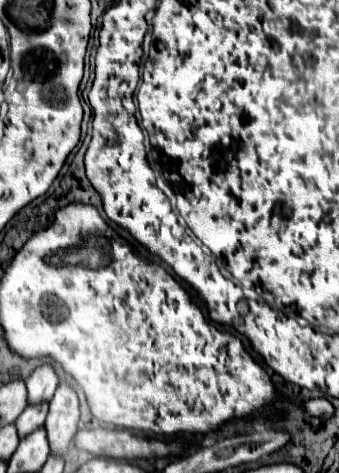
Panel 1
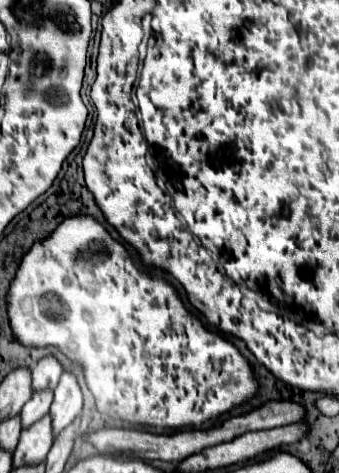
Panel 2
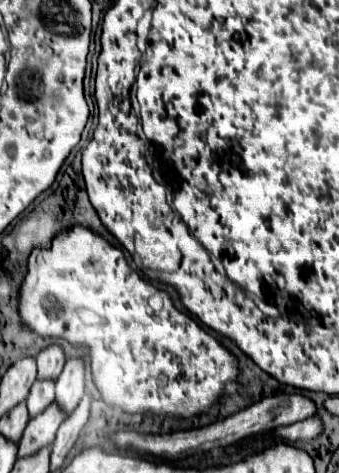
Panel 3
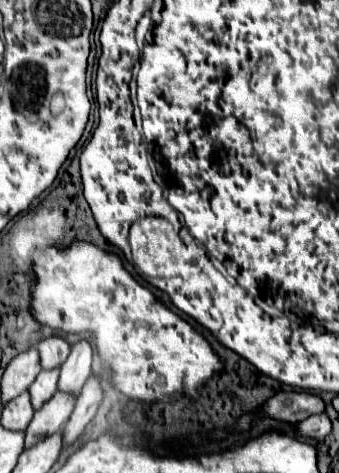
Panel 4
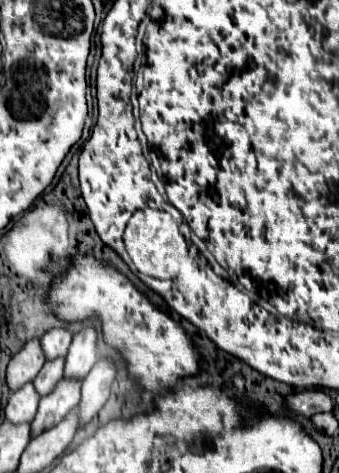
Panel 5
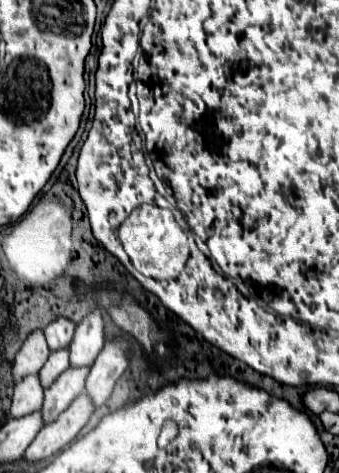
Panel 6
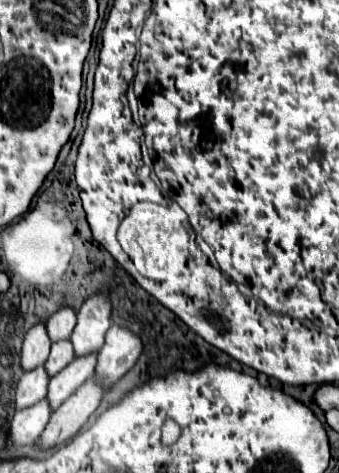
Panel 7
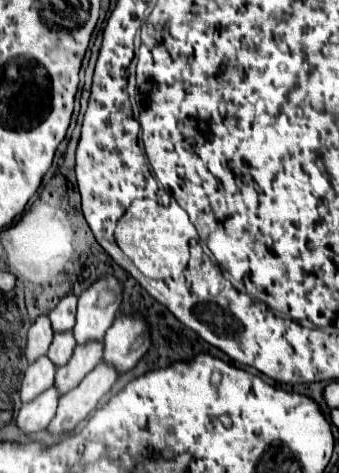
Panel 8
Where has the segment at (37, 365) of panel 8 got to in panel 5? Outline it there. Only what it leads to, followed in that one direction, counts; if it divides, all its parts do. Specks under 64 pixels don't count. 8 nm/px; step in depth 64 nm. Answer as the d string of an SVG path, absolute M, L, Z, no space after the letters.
M28 382L22 388L18 388L6 406L6 420L18 424L18 422L30 422L36 416L40 404L40 394L36 392L34 384Z

